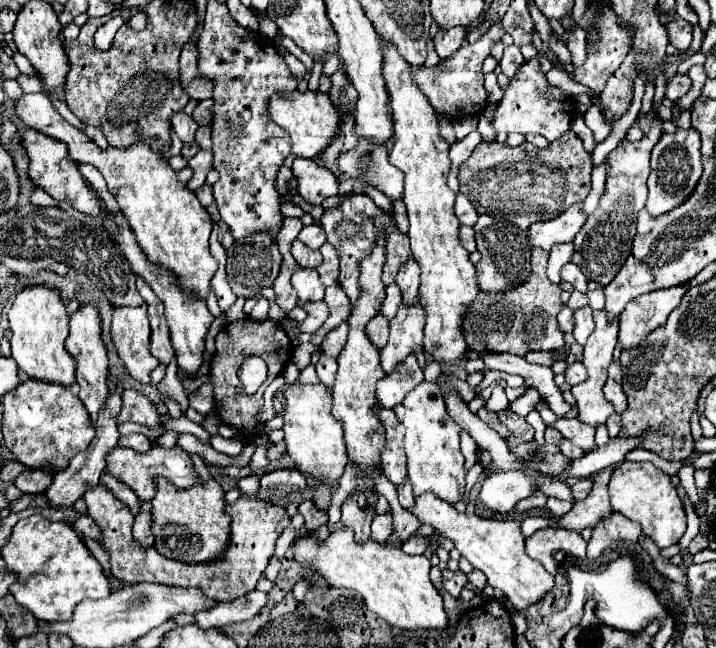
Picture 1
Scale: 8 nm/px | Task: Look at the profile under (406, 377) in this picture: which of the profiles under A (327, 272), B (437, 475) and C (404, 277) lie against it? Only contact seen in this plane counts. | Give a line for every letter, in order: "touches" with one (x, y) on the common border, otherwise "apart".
A: apart
B: touches (411, 389)
C: apart

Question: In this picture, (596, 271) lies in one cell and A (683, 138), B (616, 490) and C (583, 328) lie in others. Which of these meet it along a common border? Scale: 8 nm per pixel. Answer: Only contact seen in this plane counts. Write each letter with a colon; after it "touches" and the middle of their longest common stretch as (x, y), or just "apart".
A: touches (650, 170)
B: apart
C: apart

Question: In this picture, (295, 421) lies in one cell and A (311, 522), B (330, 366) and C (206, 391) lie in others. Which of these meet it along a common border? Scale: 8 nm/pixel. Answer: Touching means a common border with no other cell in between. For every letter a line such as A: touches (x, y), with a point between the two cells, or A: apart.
A: touches (317, 505)
B: touches (325, 385)
C: apart

